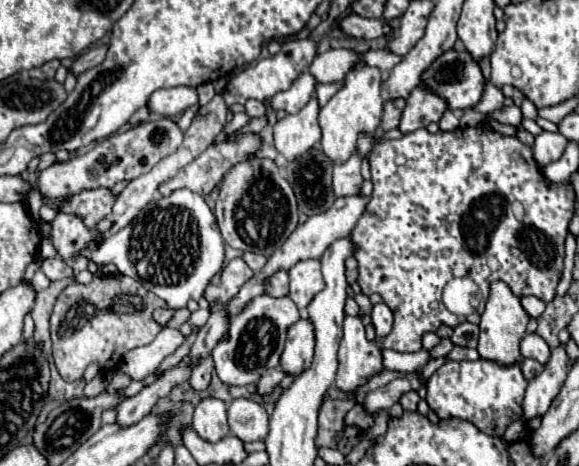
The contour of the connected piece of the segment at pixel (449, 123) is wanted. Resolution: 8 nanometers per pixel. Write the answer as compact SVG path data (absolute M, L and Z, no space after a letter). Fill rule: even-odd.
M447 111L447 113L441 117L441 121L439 121L439 129L441 129L441 131L453 131L453 129L457 129L457 127L459 127L459 119L455 117L453 111Z

